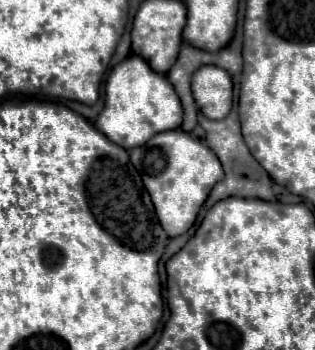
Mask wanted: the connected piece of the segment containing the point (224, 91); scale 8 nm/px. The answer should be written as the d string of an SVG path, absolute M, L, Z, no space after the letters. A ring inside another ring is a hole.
M202 65L192 77L192 93L198 109L208 119L224 119L232 107L232 79L216 65Z

